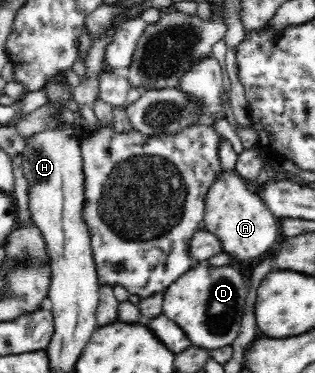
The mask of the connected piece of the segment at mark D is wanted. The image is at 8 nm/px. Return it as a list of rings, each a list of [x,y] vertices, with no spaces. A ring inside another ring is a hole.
[[[206,261],[196,262],[165,290],[163,313],[188,334],[191,346],[208,350],[230,346],[240,334],[246,290],[247,271],[231,264],[214,268]]]

